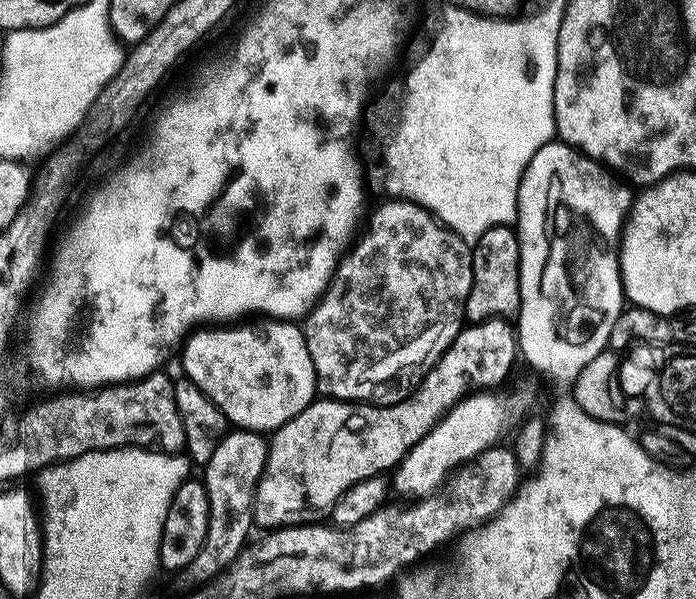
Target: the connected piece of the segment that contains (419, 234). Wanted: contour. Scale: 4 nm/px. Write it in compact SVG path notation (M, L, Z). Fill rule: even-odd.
M399 198L385 201L373 212L364 237L353 246L352 252L345 251L340 256L332 283L302 324L314 362L317 389L333 400L364 402L375 397L372 395L395 376L403 372L419 373L452 345L466 324L464 307L472 285L469 241L444 227L425 208Z

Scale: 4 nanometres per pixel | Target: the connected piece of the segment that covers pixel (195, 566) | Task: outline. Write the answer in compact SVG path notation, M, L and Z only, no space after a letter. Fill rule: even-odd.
M232 430L218 442L218 450L214 450L210 462L203 465L202 483L208 491L210 522L204 548L198 550L198 558L187 566L186 575L190 579L214 581L245 551L249 543L248 531L254 528L256 487L267 466L269 447L269 441L259 432Z

